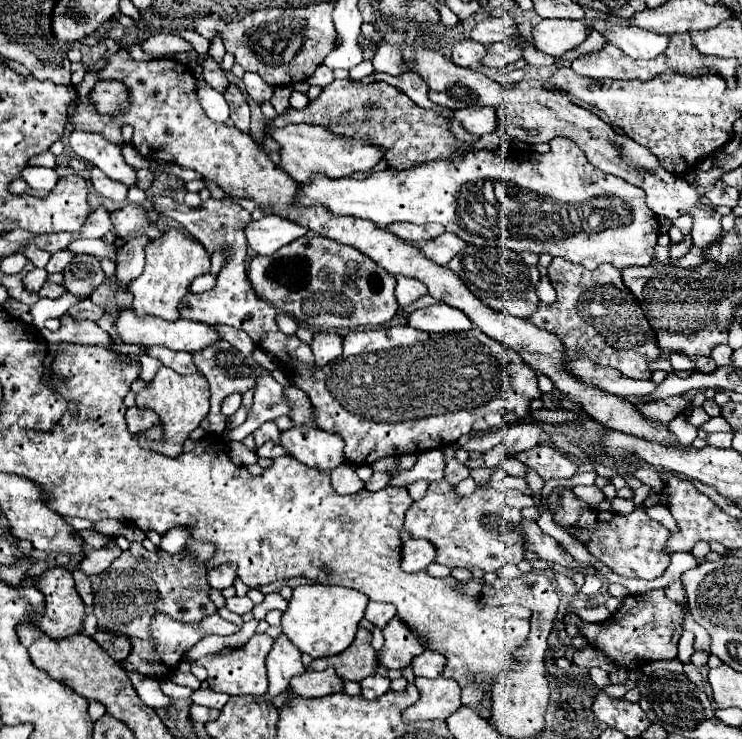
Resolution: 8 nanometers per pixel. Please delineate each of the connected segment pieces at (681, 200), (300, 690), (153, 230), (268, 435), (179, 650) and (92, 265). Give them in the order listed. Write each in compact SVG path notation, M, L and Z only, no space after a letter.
M403 43L399 47L399 51L403 55L403 61L415 61L413 71L417 71L425 79L425 83L429 87L429 99L433 103L445 105L449 109L463 109L469 105L491 105L497 111L499 127L503 127L507 131L509 139L517 137L527 145L549 143L553 137L559 137L559 135L569 137L575 143L579 143L579 147L585 151L587 159L595 167L599 167L605 173L617 175L617 177L629 181L631 185L641 187L647 193L647 205L655 215L675 219L681 213L687 213L687 211L693 213L693 223L695 223L693 247L697 251L705 251L713 241L721 239L721 235L723 235L721 215L715 211L715 207L703 207L699 203L699 193L685 179L669 175L659 165L655 155L651 155L651 151L647 151L647 147L635 143L631 137L627 137L621 131L619 133L613 131L611 125L601 121L591 111L587 111L579 105L573 105L565 95L543 89L539 81L521 81L521 83L515 83L509 87L501 87L497 81L493 81L473 69L463 69L463 67L455 65L451 59L443 57L441 53L429 51L423 47Z
M327 667L325 671L307 669L303 675L293 677L289 683L289 691L305 699L341 693L341 689L343 689L343 679L339 679L337 673L331 671L331 667Z
M125 205L123 209L115 211L111 215L111 221L117 231L117 239L123 237L129 241L139 235L147 235L151 239L157 239L161 235L161 229L155 223L151 223L145 215L145 209L137 207L137 205Z
M269 421L269 423L263 423L255 433L255 447L261 447L265 441L275 441L279 443L279 429L275 425L275 421Z
M159 613L151 619L151 635L147 639L127 637L131 641L131 653L127 655L127 659L121 661L121 667L125 671L135 671L135 673L141 673L151 679L163 679L165 675L171 675L179 667L179 661L199 639L203 639L207 635L233 635L235 631L237 631L237 625L225 621L223 617L219 617L219 613L207 615L207 619L203 619L201 623L193 623L193 625L177 623L169 615Z
M75 255L71 263L63 271L63 285L69 293L79 297L89 297L101 283L103 283L103 271L99 265L99 259L93 255Z

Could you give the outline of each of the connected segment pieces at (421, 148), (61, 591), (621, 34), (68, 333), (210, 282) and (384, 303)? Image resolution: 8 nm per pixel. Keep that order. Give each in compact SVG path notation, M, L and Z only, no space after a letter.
M347 79L331 81L323 87L321 95L305 109L287 109L271 123L271 127L285 127L289 123L323 125L339 135L371 139L385 149L385 161L389 161L391 169L407 169L415 167L417 163L447 159L455 147L471 151L471 145L465 145L451 135L449 119L439 117L435 111L421 109L409 97L403 97L397 87L391 87L387 83L351 85Z
M55 567L37 579L37 589L45 595L45 611L39 629L51 639L83 633L85 605L73 585L73 575L65 567Z
M597 19L593 21L593 29L601 31L609 39L609 43L613 43L615 47L619 47L621 51L635 59L653 59L661 55L669 45L667 35L655 35L623 23Z
M71 315L59 317L61 327L57 331L41 331L47 343L79 343L79 345L99 345L113 351L113 339L97 323L89 319L71 319Z
M205 273L205 275L201 275L201 277L195 277L195 279L193 279L191 291L193 291L193 293L203 293L203 291L213 289L213 287L215 287L215 283L217 283L217 277L215 277L215 275L211 275L211 273Z
M313 231L271 257L253 257L247 269L253 291L261 299L295 321L323 331L385 325L395 317L399 307L395 299L395 277L391 273L371 263L367 255L353 247L319 237Z

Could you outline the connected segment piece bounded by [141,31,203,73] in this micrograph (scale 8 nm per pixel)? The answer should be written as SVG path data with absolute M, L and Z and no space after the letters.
M165 31L155 33L153 37L149 37L147 41L141 43L141 49L143 49L151 59L159 59L161 55L175 53L175 51L185 51L185 53L191 57L191 63L195 65L193 71L197 71L197 73L203 71L203 67L197 63L197 57L199 57L199 55L197 55L195 49L191 47L191 43L183 41L183 39L177 37L177 35L171 35L171 33L165 33Z

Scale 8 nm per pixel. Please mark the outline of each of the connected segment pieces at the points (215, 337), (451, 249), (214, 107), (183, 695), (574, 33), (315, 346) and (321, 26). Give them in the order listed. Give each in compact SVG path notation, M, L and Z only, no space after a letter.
M131 309L121 311L119 321L115 323L119 337L125 343L137 343L137 345L159 345L159 347L167 347L173 351L199 351L205 349L217 341L221 341L217 329L209 323L201 323L201 321L191 321L191 319L177 319L177 321L165 321L159 317L137 317Z
M443 233L439 239L431 239L431 243L419 243L419 251L423 255L445 267L463 247L467 247L467 243L453 233Z
M205 83L205 85L201 85L201 89L197 89L197 97L199 97L199 103L201 103L205 115L207 115L211 121L223 123L223 121L229 117L229 107L227 107L227 101L225 101L223 93L213 91L213 89Z
M168 679L160 682L160 688L165 695L174 698L175 700L190 698L194 691L189 687L177 685Z
M541 19L533 27L533 47L547 55L559 57L579 43L583 43L589 35L585 21L569 21L569 19Z
M317 333L311 343L315 363L311 365L313 369L325 367L329 361L337 359L341 355L341 337L335 333Z
M333 1L317 3L305 9L267 7L249 13L241 21L225 21L217 13L203 11L193 17L193 29L209 41L219 35L227 53L235 55L235 63L239 63L245 71L261 75L271 87L281 87L309 79L335 47L335 27L331 11Z

